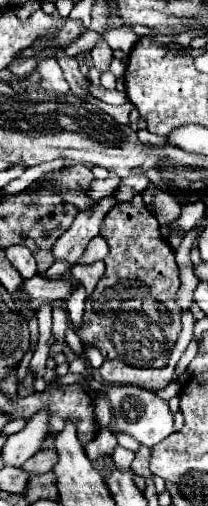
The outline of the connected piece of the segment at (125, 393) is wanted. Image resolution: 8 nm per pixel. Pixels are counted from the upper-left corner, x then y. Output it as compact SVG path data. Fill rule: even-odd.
M135 385L127 387L109 387L105 391L105 397L109 399L111 409L113 409L113 423L111 429L115 431L125 431L131 437L135 437L141 445L153 447L171 433L175 433L175 423L173 423L173 413L167 405L165 399L157 397L155 391L147 391Z

